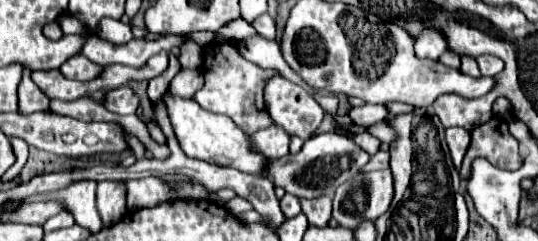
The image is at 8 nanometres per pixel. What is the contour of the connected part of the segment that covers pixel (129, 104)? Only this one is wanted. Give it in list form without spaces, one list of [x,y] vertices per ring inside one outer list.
[[[127,85],[109,91],[105,97],[105,109],[117,115],[131,115],[137,111],[137,107],[139,107],[139,99]]]

